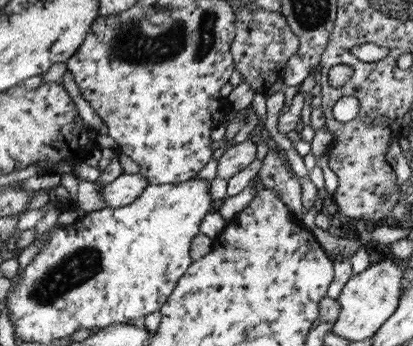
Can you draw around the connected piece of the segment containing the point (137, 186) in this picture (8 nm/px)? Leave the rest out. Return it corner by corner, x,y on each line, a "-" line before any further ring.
122,173
110,184
99,184
96,188
107,202
108,207
121,207
132,204
149,185
148,179
140,173

